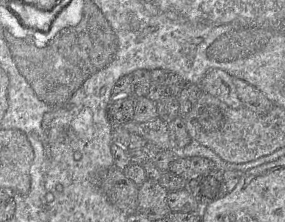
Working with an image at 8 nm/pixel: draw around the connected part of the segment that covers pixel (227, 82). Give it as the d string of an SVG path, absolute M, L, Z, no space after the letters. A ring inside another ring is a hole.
M211 69L199 83L202 92L208 93L229 107L238 109L242 106L236 87L233 83L233 76L222 69Z

